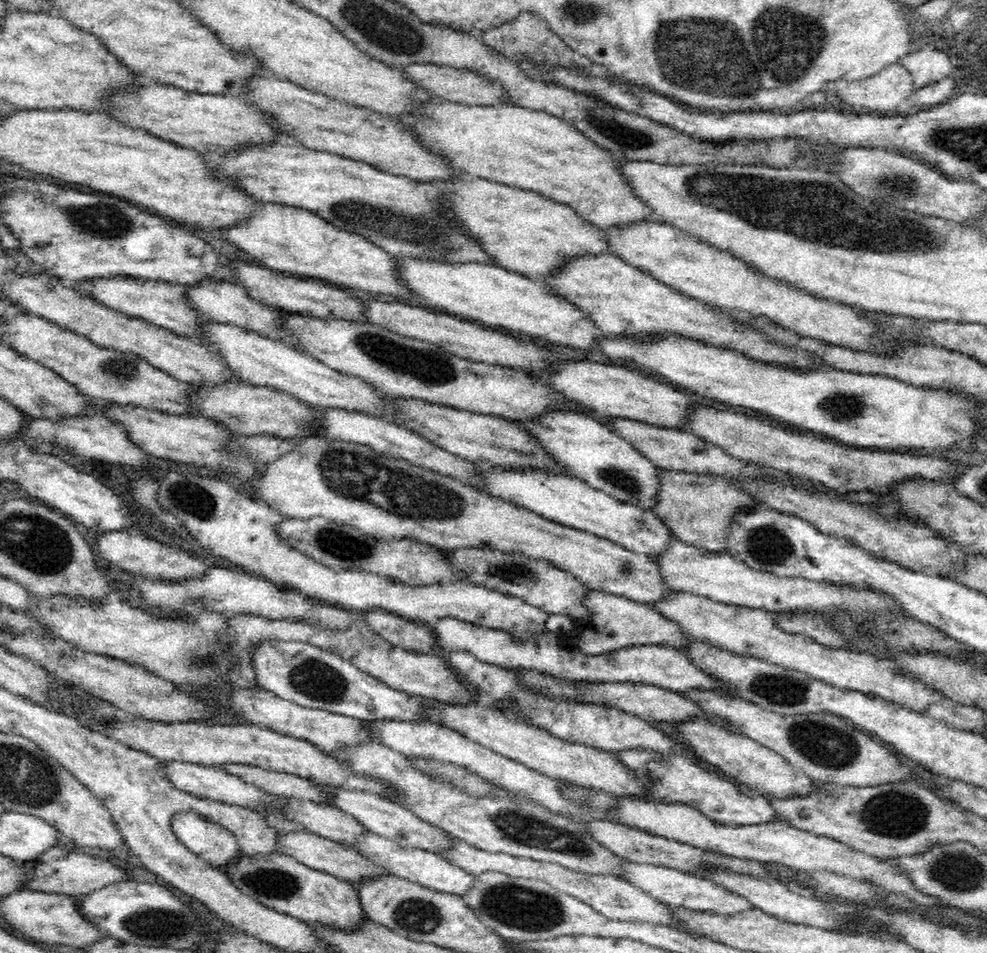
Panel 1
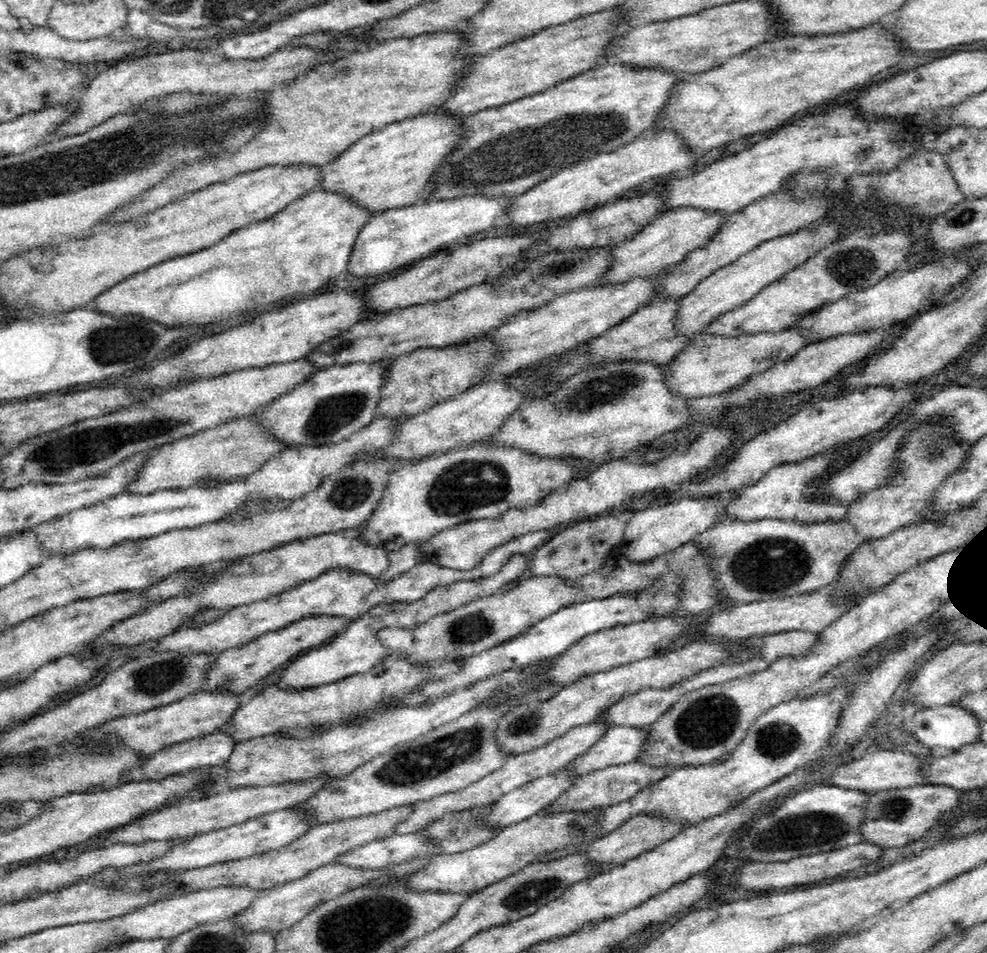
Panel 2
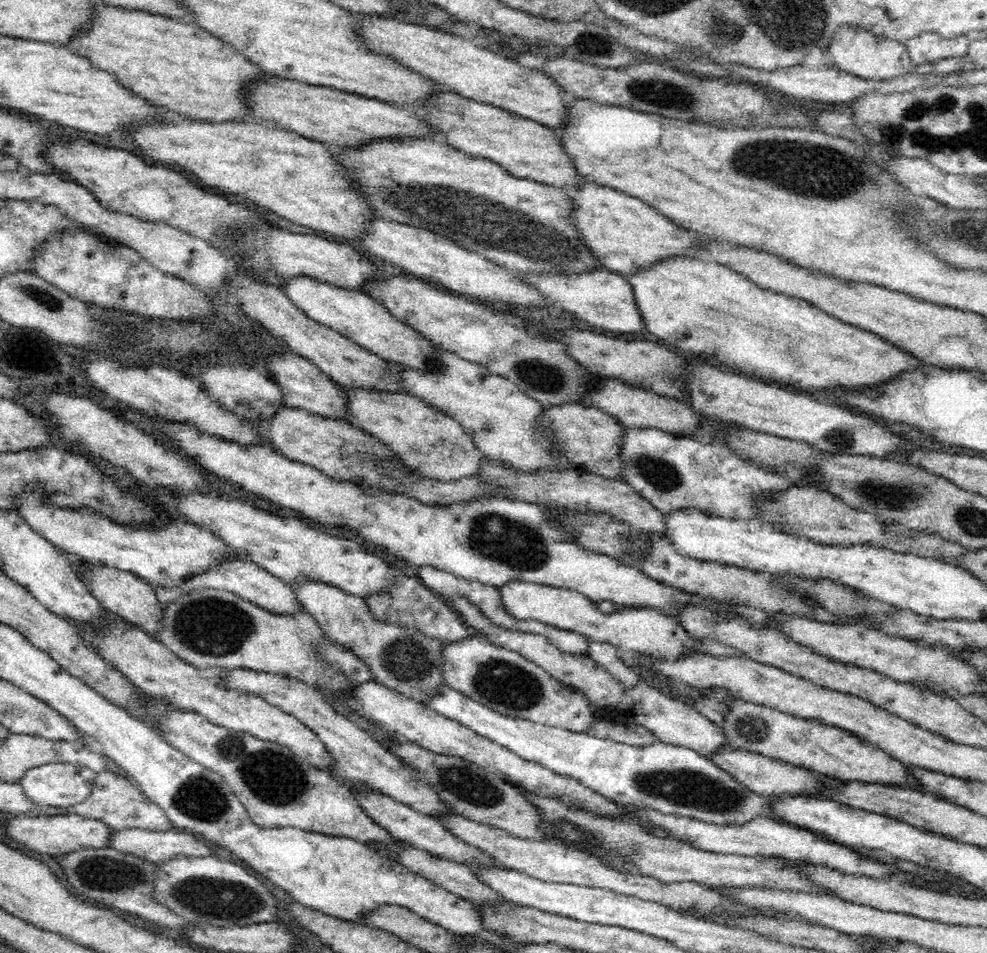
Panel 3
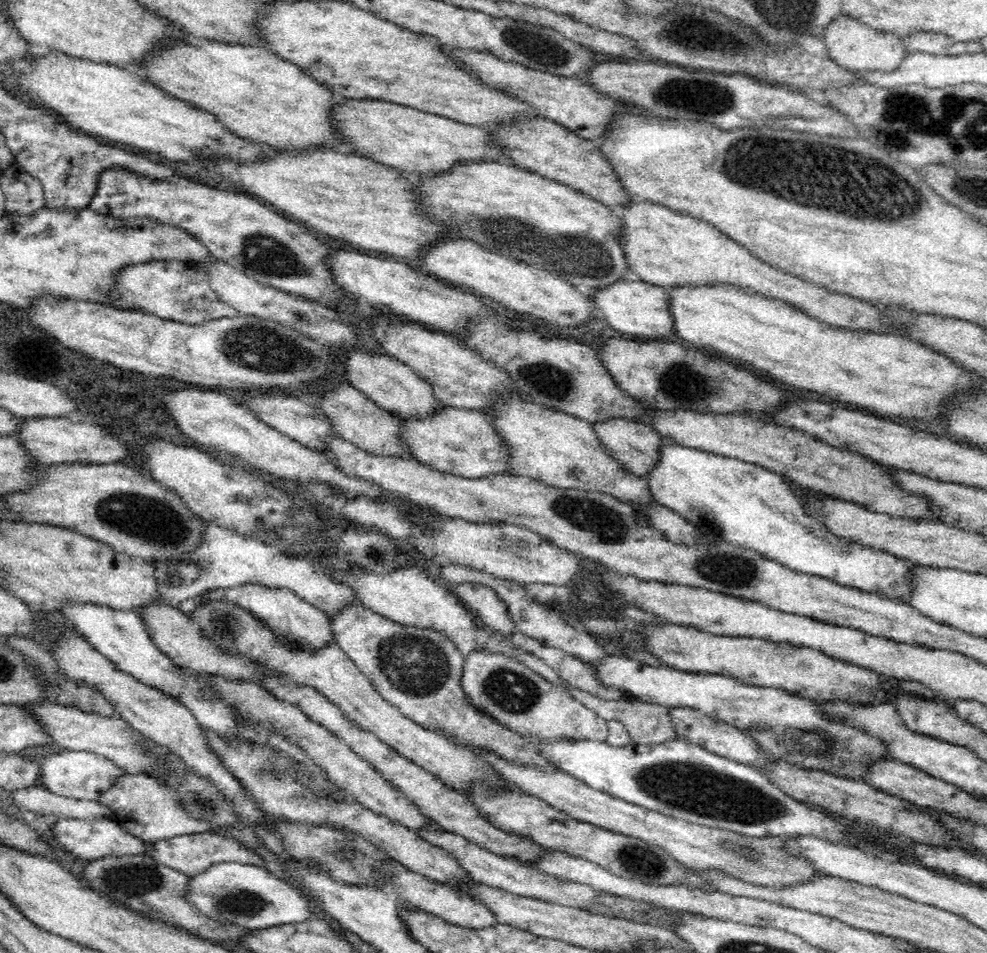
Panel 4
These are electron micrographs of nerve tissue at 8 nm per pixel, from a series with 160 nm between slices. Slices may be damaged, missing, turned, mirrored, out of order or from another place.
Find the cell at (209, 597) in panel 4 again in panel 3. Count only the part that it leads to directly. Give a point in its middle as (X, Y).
(247, 579)

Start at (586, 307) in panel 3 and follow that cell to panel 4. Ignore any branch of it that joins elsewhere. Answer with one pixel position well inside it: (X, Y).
(637, 307)

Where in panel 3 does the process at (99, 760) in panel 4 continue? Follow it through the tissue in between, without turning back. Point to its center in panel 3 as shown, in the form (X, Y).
(59, 785)

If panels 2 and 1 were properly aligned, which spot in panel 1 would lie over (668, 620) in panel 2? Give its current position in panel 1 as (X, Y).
(322, 714)

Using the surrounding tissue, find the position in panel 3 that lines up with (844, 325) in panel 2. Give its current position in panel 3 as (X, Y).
(124, 385)

